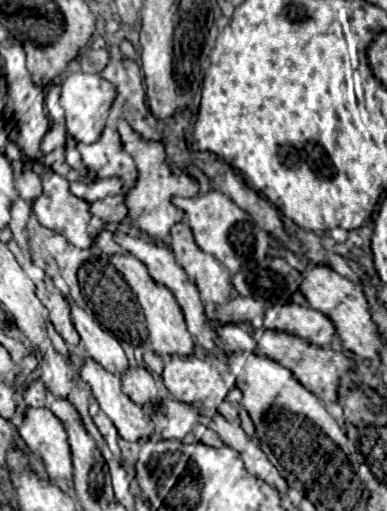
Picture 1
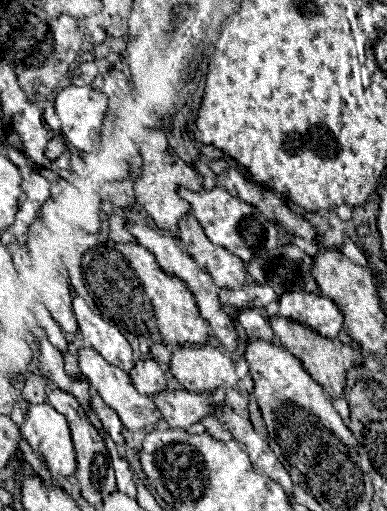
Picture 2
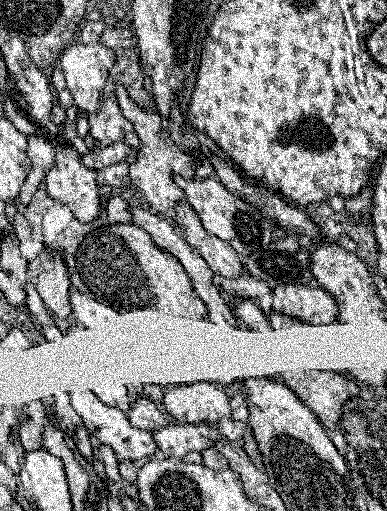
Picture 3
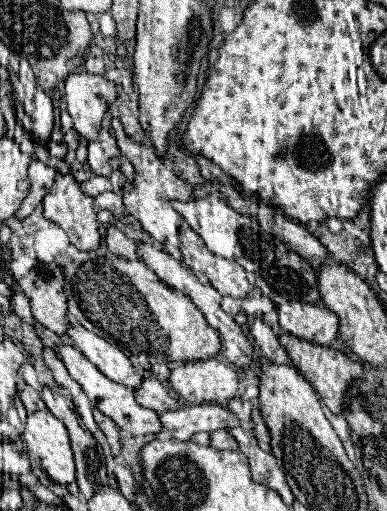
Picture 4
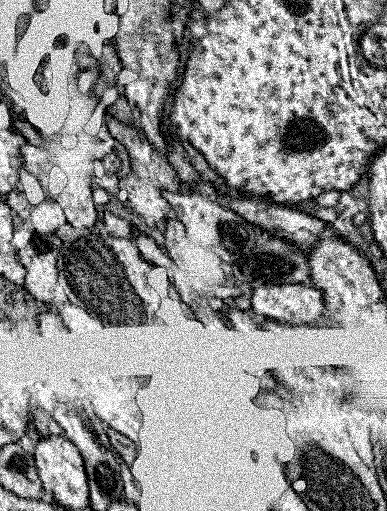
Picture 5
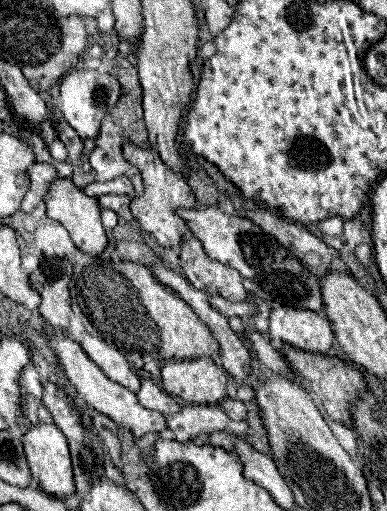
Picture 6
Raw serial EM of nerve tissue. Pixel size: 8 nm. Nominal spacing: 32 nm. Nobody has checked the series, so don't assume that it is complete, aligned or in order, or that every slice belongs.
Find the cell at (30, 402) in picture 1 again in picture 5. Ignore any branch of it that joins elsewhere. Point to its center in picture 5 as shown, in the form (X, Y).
(44, 422)

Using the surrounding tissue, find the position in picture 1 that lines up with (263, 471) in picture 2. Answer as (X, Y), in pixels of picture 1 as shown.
(258, 477)

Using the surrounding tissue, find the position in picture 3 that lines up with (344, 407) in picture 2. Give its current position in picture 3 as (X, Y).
(338, 434)

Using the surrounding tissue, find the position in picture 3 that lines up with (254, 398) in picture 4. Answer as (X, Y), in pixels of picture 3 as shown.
(245, 418)

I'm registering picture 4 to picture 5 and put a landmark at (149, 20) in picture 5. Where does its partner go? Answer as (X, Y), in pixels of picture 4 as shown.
(169, 53)

